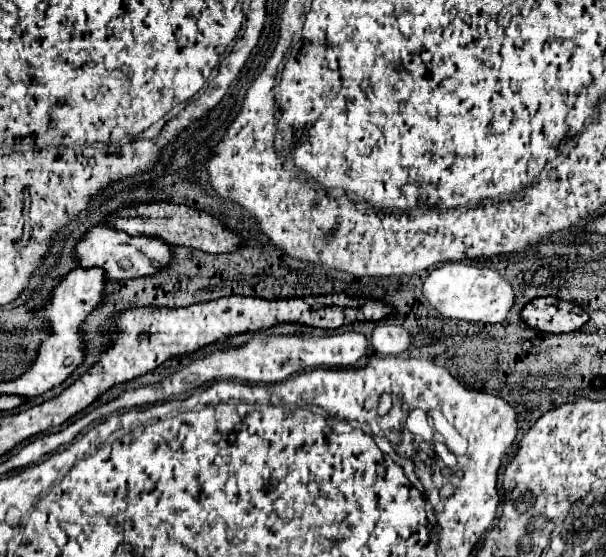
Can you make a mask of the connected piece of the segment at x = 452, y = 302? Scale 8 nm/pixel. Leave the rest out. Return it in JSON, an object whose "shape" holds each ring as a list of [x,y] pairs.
{"shape":[[[444,263],[442,267],[434,269],[424,281],[424,297],[444,317],[476,323],[504,323],[516,303],[510,283],[506,283],[496,271],[466,263]]]}

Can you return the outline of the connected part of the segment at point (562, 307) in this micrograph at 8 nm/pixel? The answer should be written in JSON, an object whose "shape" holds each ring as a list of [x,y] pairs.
{"shape":[[[538,297],[522,311],[528,327],[544,333],[570,333],[588,321],[588,313],[580,303],[562,301],[558,297]]]}

